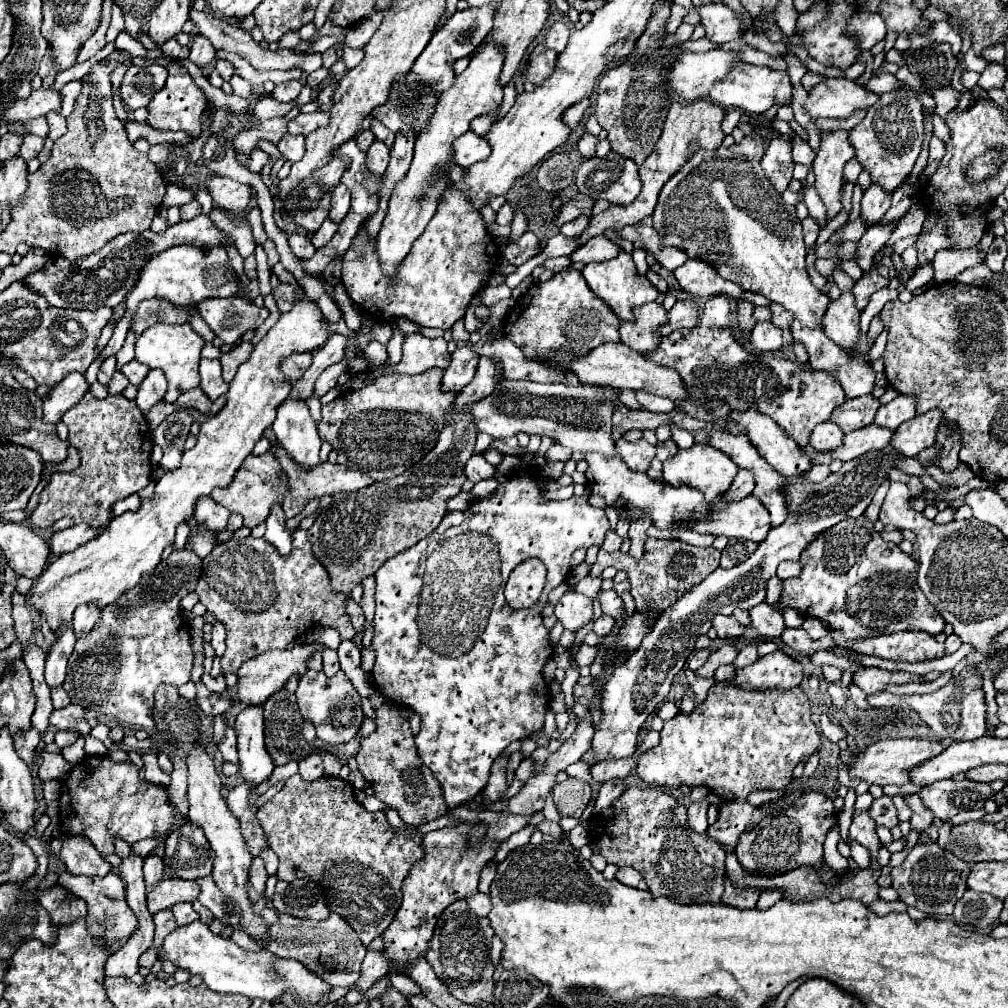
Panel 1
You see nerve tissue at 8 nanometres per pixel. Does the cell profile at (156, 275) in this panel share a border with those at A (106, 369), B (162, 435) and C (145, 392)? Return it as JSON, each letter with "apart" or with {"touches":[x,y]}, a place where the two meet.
{"A":{"touches":[100,364]},"B":"apart","C":"apart"}

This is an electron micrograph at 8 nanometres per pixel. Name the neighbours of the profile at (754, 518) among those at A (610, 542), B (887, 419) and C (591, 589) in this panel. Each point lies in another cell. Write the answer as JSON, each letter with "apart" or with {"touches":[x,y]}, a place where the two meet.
{"A":"apart","B":"apart","C":"apart"}

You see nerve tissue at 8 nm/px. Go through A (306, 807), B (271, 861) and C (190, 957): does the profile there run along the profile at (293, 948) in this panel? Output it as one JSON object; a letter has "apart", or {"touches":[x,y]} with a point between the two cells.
{"A":{"touches":[351,926]},"B":"apart","C":{"touches":[302,965]}}

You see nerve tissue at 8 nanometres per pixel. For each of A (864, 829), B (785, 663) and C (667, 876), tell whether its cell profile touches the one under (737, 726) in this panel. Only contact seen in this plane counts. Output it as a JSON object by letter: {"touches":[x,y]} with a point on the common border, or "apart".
{"A":"apart","B":{"touches":[763,688]},"C":{"touches":[663,791]}}

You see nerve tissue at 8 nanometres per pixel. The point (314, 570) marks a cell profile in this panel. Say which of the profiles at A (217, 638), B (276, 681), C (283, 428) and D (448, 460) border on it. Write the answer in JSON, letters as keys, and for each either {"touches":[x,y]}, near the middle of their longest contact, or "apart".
{"A":{"touches":[225,635]},"B":{"touches":[259,655]},"C":"apart","D":{"touches":[322,566]}}

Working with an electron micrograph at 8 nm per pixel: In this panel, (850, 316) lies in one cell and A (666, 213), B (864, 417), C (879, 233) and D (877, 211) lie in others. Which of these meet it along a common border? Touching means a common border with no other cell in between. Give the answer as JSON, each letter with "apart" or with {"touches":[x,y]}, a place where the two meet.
{"A":{"touches":[823,313]},"B":"apart","C":"apart","D":"apart"}

